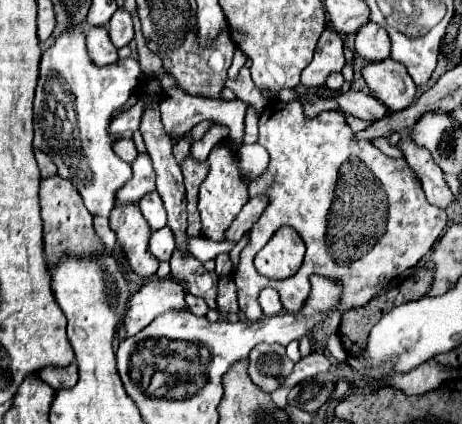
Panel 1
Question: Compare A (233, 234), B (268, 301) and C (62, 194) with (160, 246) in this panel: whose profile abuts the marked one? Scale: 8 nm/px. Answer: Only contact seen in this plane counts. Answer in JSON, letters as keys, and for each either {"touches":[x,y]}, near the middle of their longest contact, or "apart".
{"A":"apart","B":"apart","C":"apart"}

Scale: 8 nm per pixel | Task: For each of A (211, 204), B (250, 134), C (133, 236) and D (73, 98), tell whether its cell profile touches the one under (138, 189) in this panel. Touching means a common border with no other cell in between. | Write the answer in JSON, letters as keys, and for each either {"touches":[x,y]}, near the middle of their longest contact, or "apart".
{"A":"apart","B":"apart","C":{"touches":[127,203]},"D":{"touches":[125,183]}}

